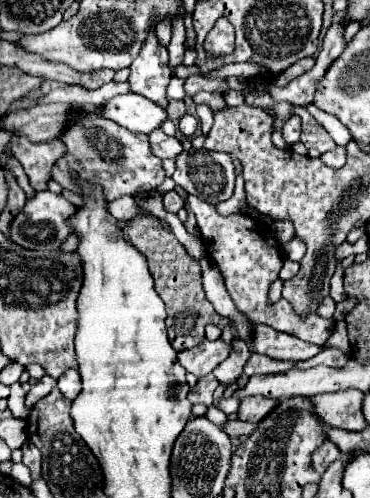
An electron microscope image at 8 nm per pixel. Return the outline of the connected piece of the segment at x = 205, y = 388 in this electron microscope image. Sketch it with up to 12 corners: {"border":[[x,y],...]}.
{"border":[[214,374],[198,378],[190,388],[188,400],[192,404],[212,406],[214,388],[218,380]]}

